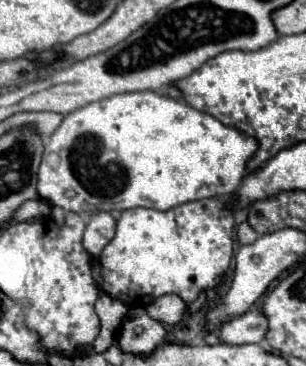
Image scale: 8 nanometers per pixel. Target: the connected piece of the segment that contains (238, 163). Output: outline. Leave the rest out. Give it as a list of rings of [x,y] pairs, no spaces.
[[[151,90],[125,92],[87,104],[63,118],[61,126],[45,144],[37,190],[43,200],[67,212],[111,212],[115,208],[127,210],[137,206],[169,210],[193,200],[231,196],[241,184],[245,164],[255,150],[255,138],[221,124],[217,118],[191,108],[183,100]]]

